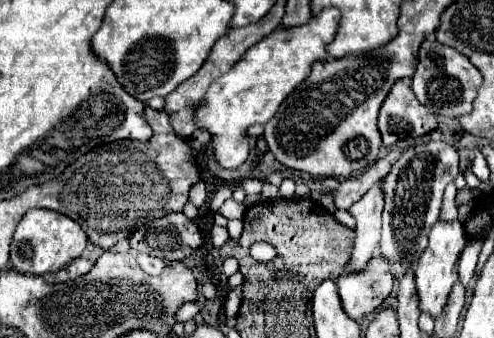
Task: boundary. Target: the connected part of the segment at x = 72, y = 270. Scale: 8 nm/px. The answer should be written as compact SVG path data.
M77 257L69 265L65 265L63 269L59 269L55 273L55 281L63 283L63 281L69 281L69 279L77 279L77 277L85 275L91 267L93 267L93 259L91 257Z

